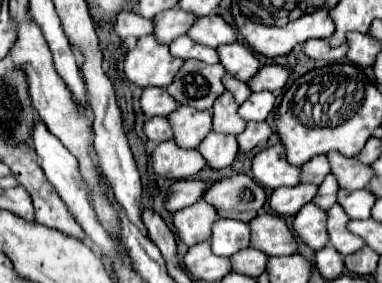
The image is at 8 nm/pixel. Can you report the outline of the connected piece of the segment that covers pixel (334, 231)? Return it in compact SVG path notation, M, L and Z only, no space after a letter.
M335 204L327 212L327 216L329 216L329 220L327 220L329 242L337 248L337 252L347 256L347 254L353 254L353 252L357 252L357 250L361 250L365 246L365 242L359 236L349 232L349 228L347 228L349 216L345 214L345 210L339 204Z

